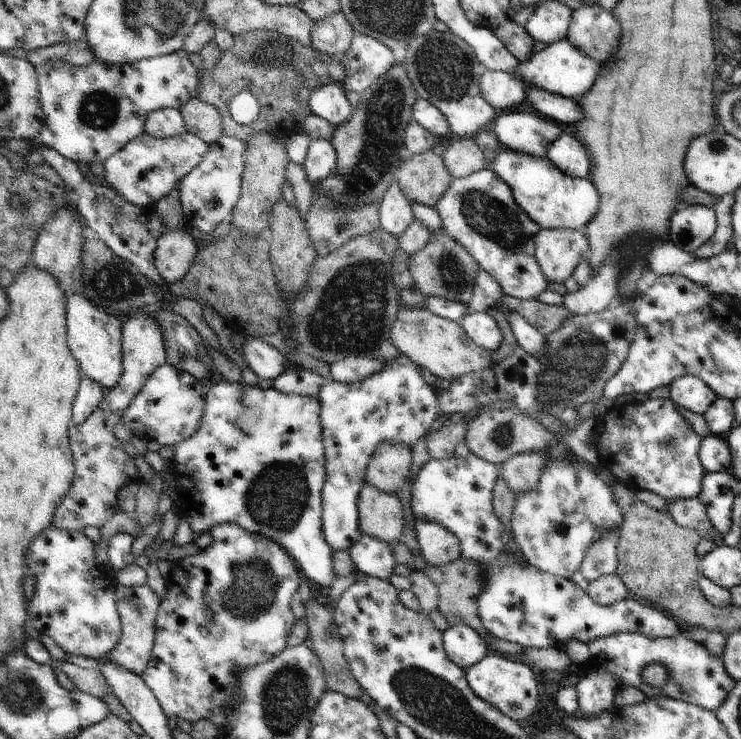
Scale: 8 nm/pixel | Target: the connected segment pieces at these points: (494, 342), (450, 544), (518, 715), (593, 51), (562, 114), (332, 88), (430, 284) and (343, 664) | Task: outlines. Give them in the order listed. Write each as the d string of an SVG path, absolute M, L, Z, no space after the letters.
M472 312L466 315L460 323L466 336L486 350L498 350L502 344L502 332L492 315L483 312Z
M415 520L415 532L421 555L430 566L446 566L460 557L458 539L452 532L426 520Z
M486 655L478 664L466 669L466 680L478 698L498 708L514 722L530 718L542 700L542 687L538 685L534 672L520 658Z
M582 5L572 12L567 39L570 40L570 44L576 46L576 50L580 50L582 54L600 62L600 70L606 68L610 54L616 50L618 38L620 38L620 24L612 11L607 11L601 6Z
M529 88L526 94L528 94L527 101L540 114L565 128L578 124L578 120L582 120L584 116L580 110L580 104L574 99L552 94L544 88Z
M330 82L318 86L310 94L308 102L311 112L321 115L334 128L352 120L354 109L340 83Z
M444 228L432 234L428 244L422 250L411 255L409 269L415 285L424 292L425 296L458 300L462 304L468 304L472 300L476 278L480 272L480 266L470 256L470 252L460 242L450 238Z
M314 606L320 610L312 610L310 616L310 630L312 630L312 640L308 639L309 645L320 658L323 669L326 673L327 689L342 692L350 698L362 696L362 687L352 676L348 661L344 656L343 640L338 634L326 636L326 616L330 614L324 606Z

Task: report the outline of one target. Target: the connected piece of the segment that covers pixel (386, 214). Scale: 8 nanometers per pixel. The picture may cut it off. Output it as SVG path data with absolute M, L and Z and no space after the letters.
M395 178L381 200L380 227L388 234L400 238L414 218L411 203Z

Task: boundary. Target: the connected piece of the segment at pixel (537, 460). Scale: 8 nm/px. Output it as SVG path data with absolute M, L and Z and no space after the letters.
M538 452L516 454L499 465L499 474L514 494L522 494L536 488L546 462L544 456Z

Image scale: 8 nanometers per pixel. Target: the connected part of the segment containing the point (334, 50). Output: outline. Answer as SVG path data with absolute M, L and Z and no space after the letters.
M340 10L336 14L331 14L328 18L314 23L312 47L331 57L341 58L348 52L354 33L352 24Z

